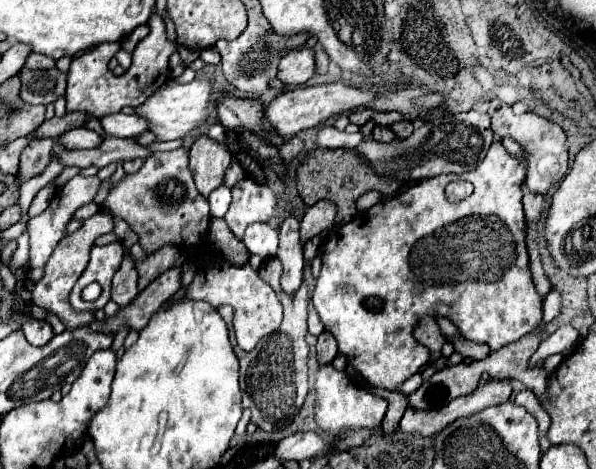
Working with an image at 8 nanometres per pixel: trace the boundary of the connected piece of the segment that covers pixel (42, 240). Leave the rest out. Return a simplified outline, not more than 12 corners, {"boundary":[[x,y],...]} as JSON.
{"boundary":[[76,176],[28,220],[28,280],[44,276],[74,212],[92,202],[98,176]]}

